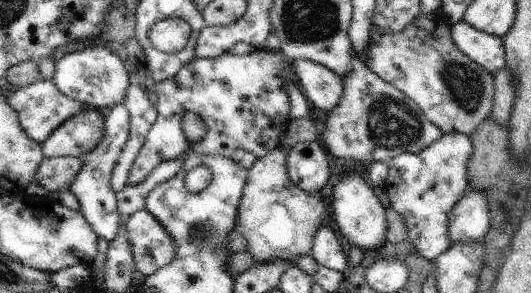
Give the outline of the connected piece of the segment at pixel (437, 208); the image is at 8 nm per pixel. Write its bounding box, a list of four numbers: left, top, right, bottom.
[385,132,472,262]

